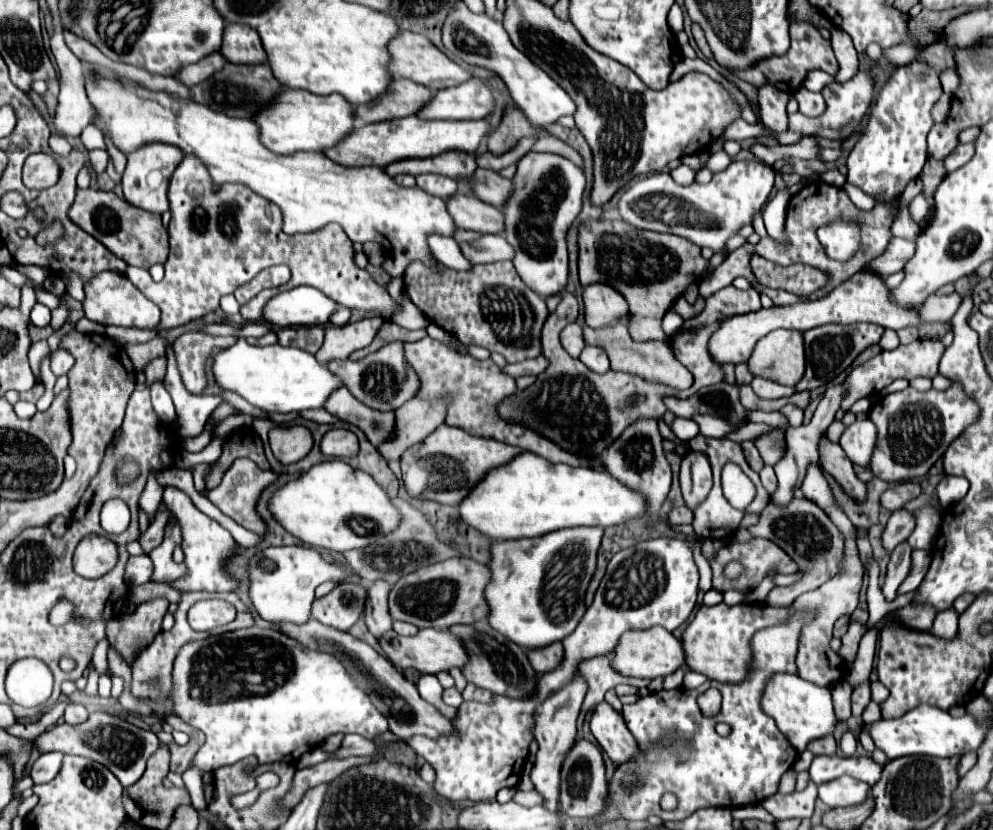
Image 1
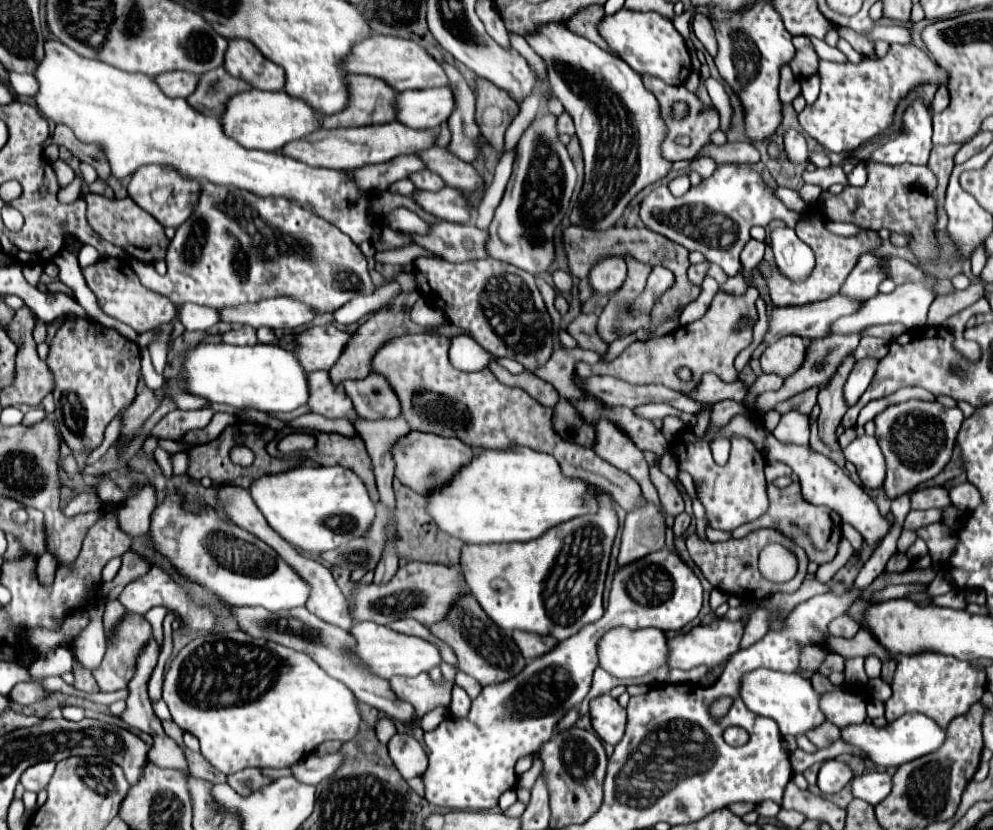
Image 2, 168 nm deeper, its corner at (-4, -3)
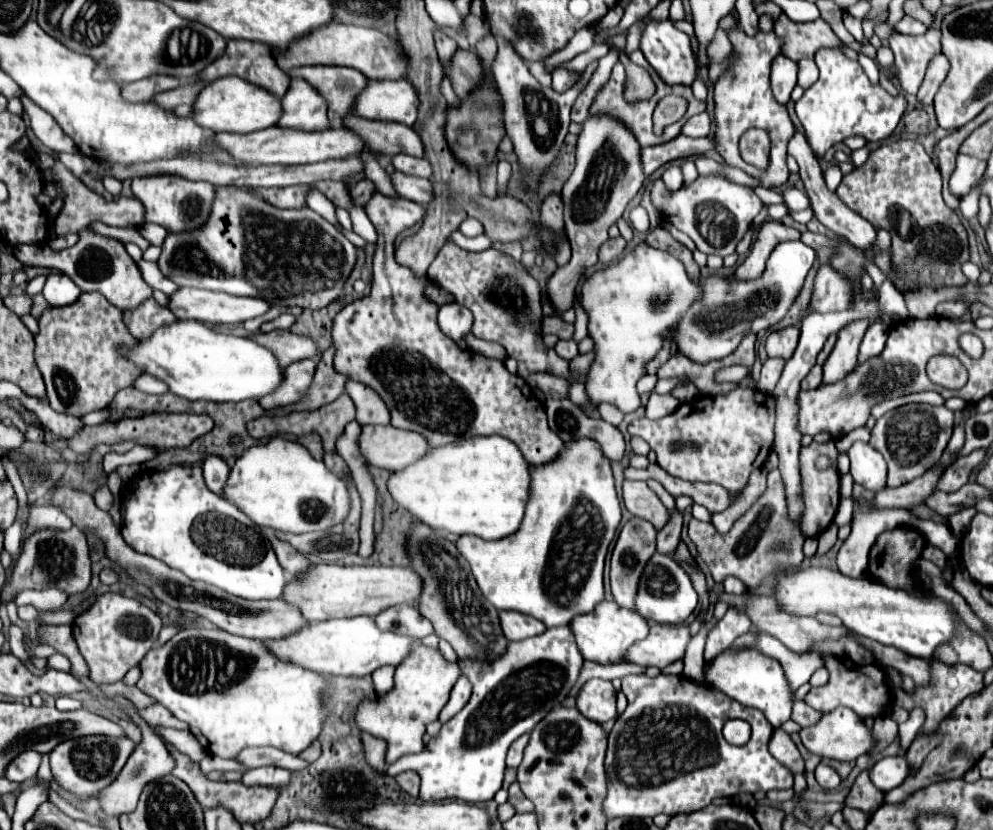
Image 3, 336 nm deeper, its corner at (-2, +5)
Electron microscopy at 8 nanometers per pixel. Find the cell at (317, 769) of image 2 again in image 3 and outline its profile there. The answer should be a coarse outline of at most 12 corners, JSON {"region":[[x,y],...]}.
{"region":[[273,747],[243,749],[237,761],[249,769],[275,765],[307,769],[309,761]]}

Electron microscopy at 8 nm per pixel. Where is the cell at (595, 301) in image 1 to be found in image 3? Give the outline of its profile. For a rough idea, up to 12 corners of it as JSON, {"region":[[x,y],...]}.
{"region":[[623,237],[603,243],[599,249],[599,261],[609,265],[625,251]]}

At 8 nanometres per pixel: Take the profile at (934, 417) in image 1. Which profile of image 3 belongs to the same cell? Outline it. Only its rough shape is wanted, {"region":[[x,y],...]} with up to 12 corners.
{"region":[[909,403],[877,419],[871,445],[887,487],[933,467],[953,433],[945,405]]}

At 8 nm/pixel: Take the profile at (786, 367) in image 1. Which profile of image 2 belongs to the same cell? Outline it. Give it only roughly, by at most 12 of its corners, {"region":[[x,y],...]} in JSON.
{"region":[[781,337],[761,355],[765,373],[785,379],[803,365],[805,339]]}

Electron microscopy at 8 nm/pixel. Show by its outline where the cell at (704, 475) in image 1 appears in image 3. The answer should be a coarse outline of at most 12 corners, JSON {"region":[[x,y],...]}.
{"region":[[673,511],[657,535],[659,553],[671,553],[681,541],[683,513]]}

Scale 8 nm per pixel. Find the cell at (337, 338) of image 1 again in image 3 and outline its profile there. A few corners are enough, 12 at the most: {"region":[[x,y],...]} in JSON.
{"region":[[291,331],[255,333],[283,367],[319,355],[315,341]]}

